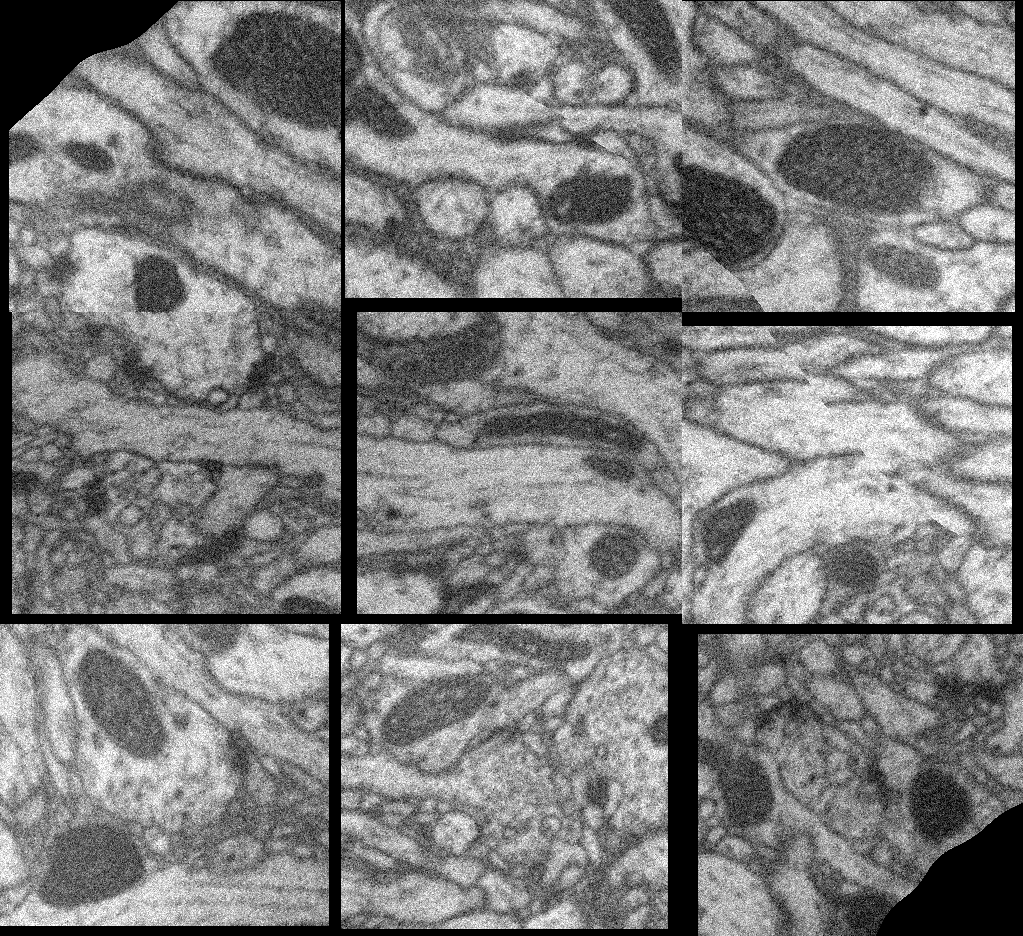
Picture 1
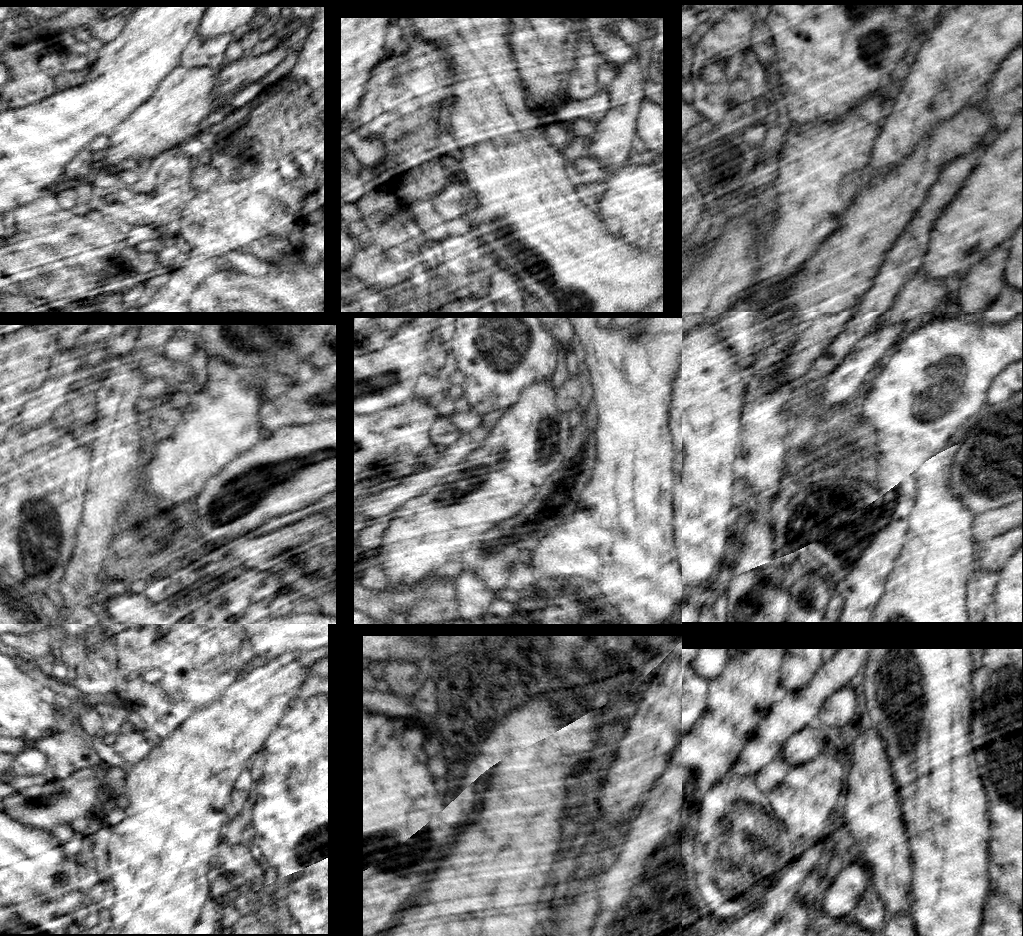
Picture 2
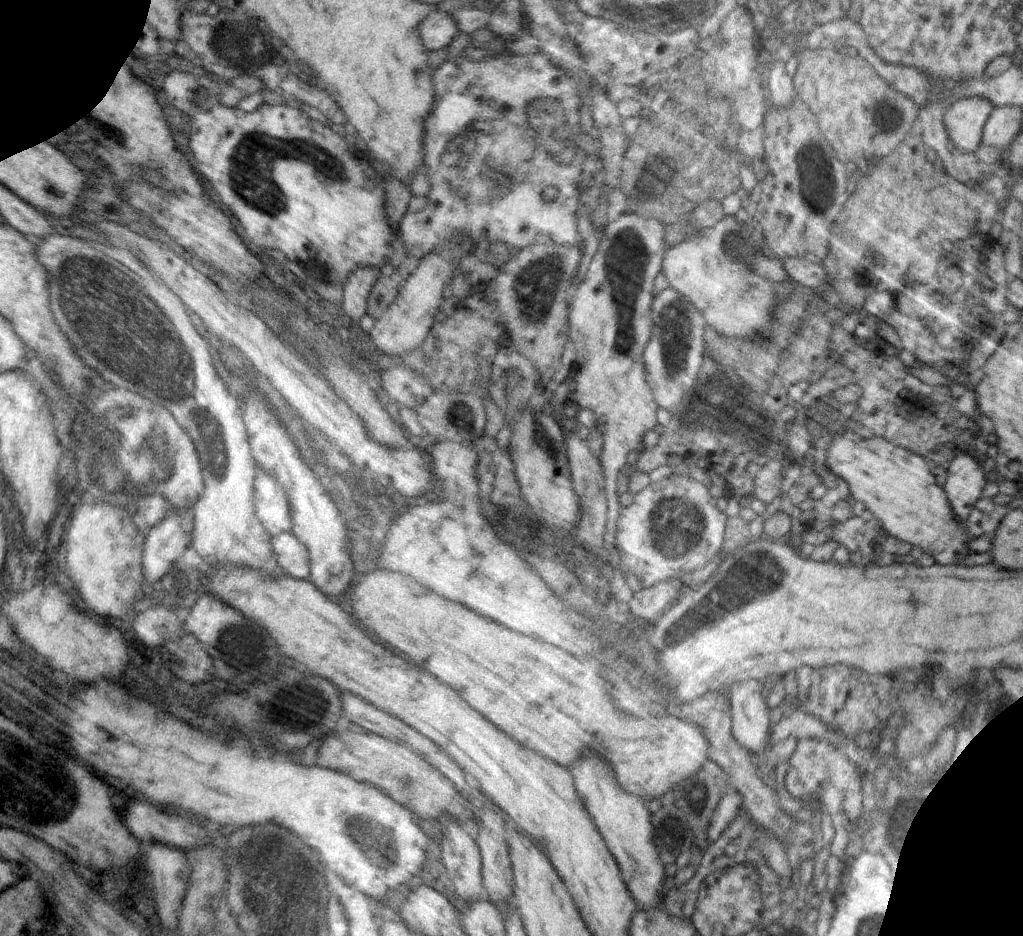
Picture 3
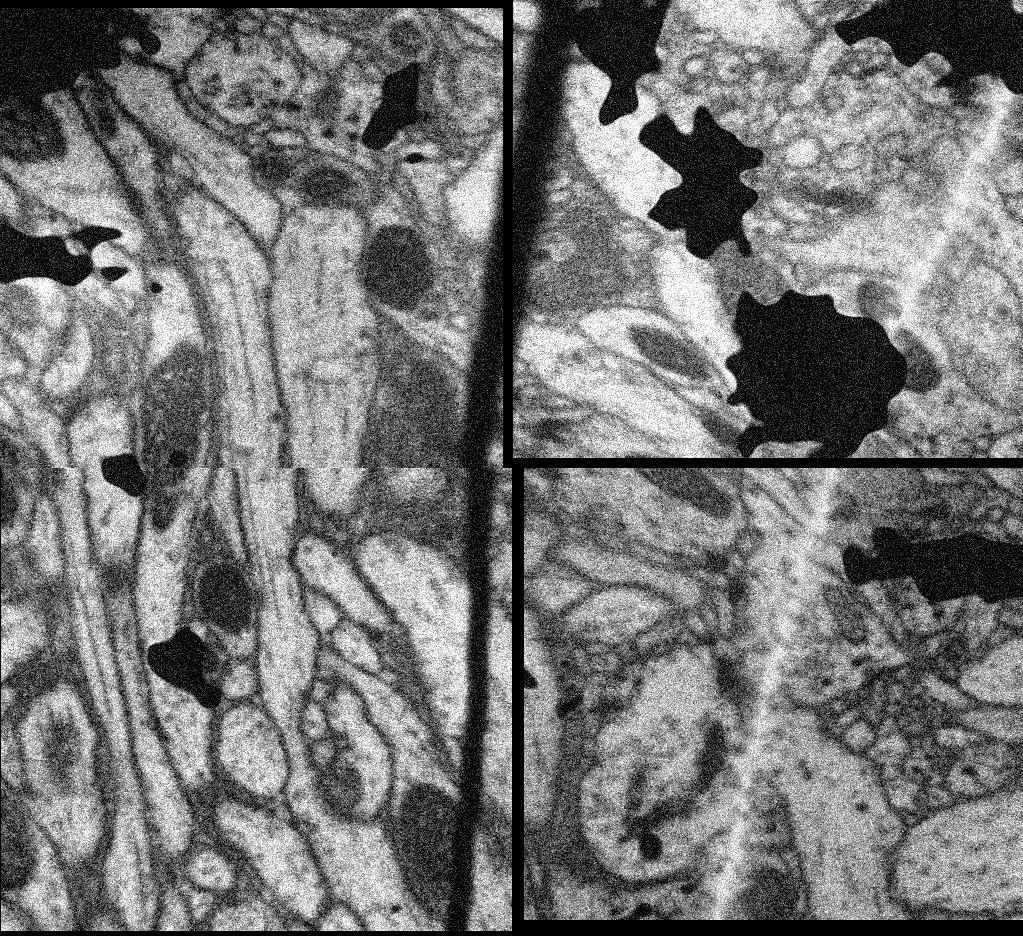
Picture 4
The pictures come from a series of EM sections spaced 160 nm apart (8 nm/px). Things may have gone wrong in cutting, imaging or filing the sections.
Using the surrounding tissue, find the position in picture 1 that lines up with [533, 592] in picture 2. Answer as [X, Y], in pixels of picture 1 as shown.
[445, 391]

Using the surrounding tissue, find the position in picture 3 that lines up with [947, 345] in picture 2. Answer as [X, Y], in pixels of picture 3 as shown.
[416, 876]

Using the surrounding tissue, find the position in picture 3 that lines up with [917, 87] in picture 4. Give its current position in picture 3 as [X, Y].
[1007, 258]

